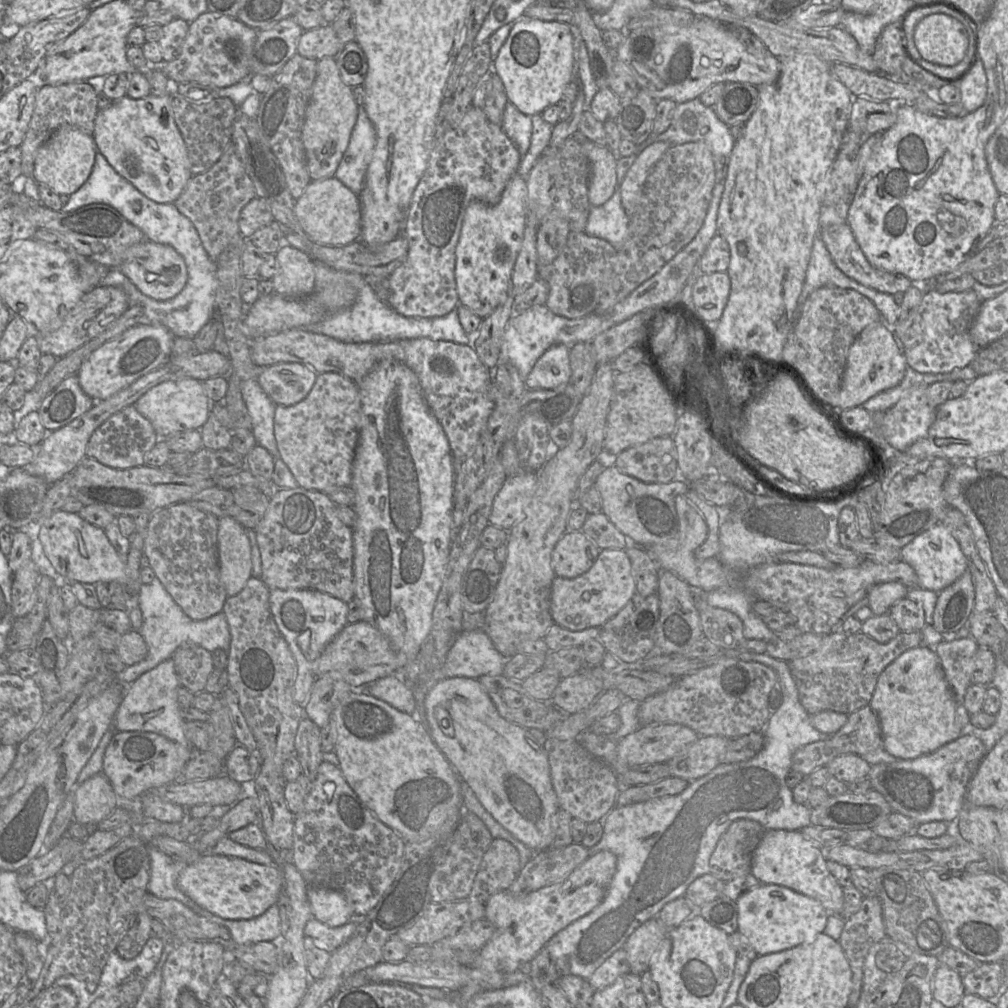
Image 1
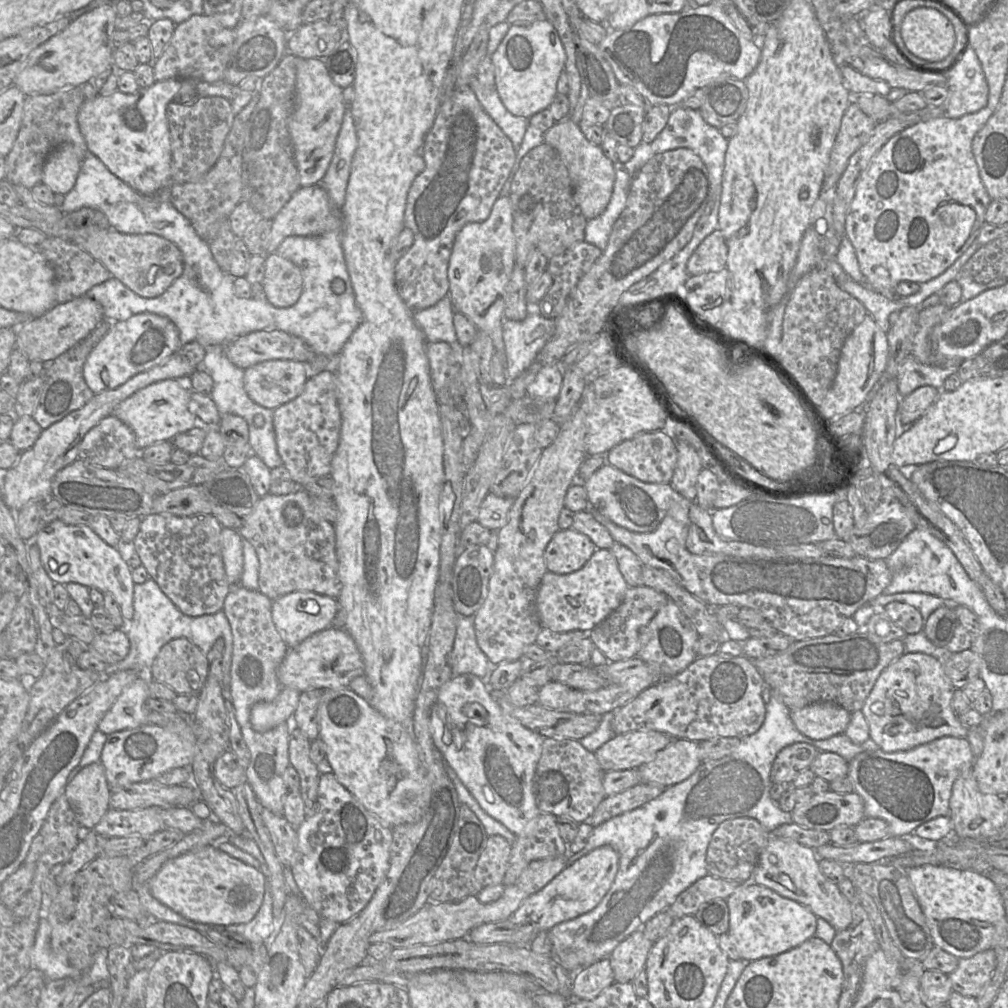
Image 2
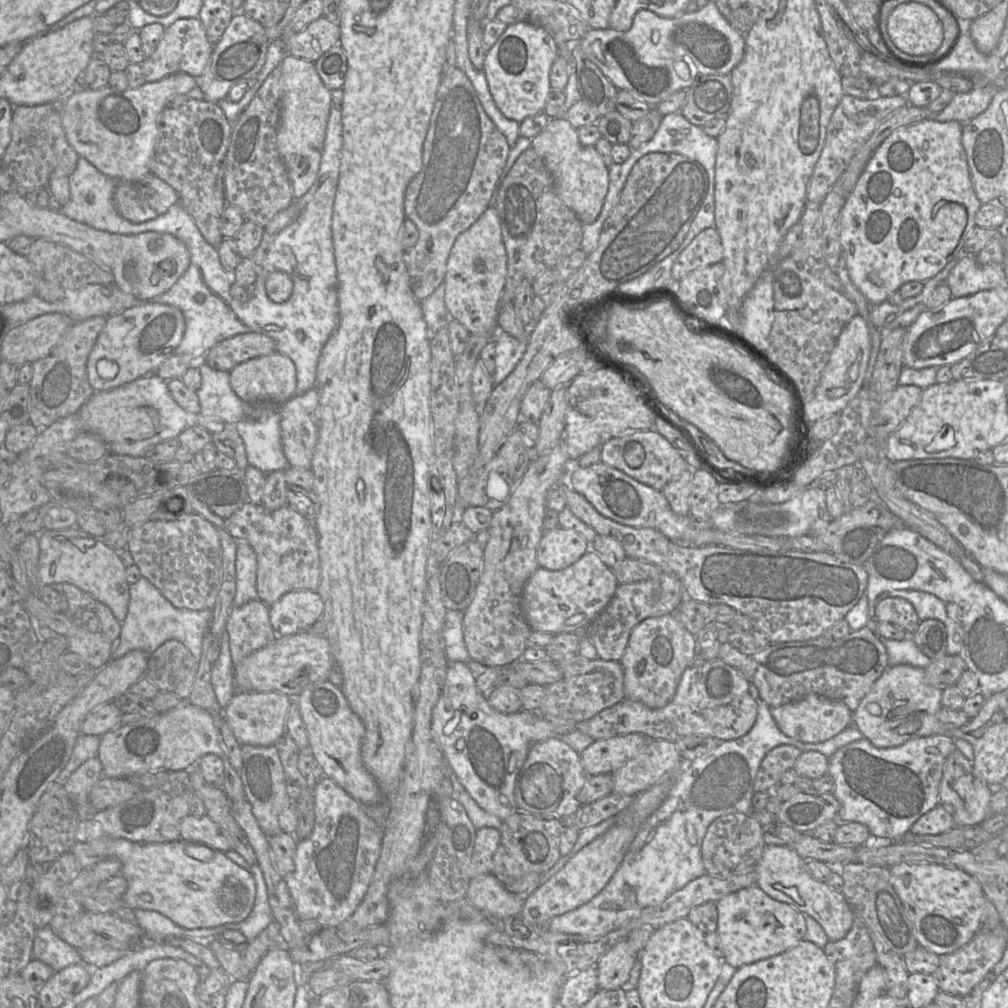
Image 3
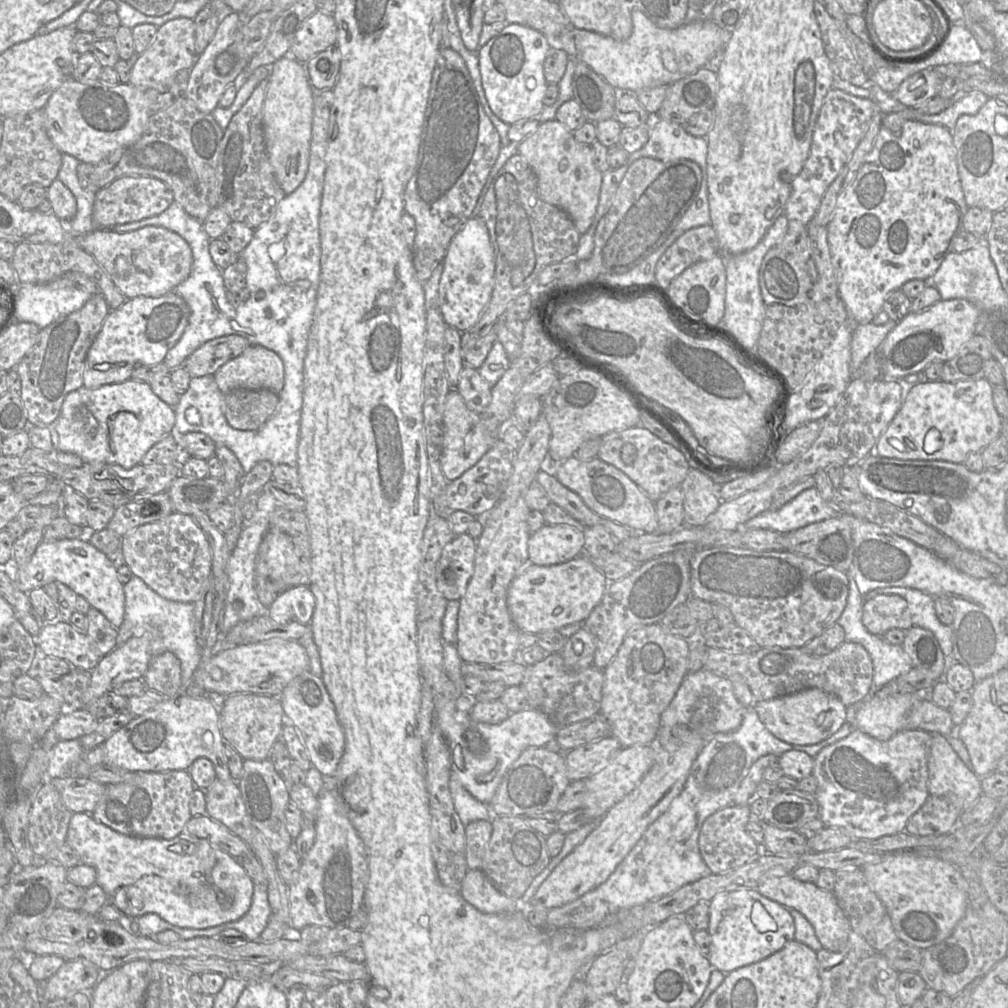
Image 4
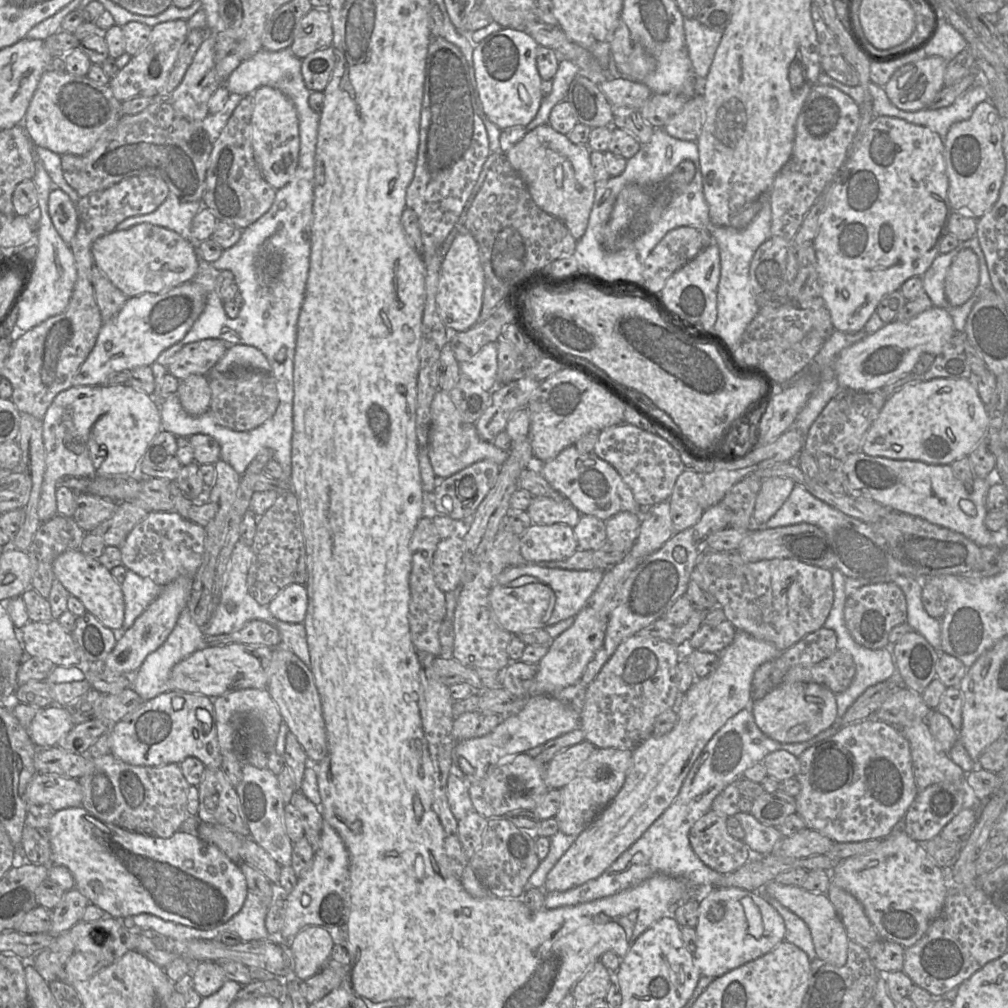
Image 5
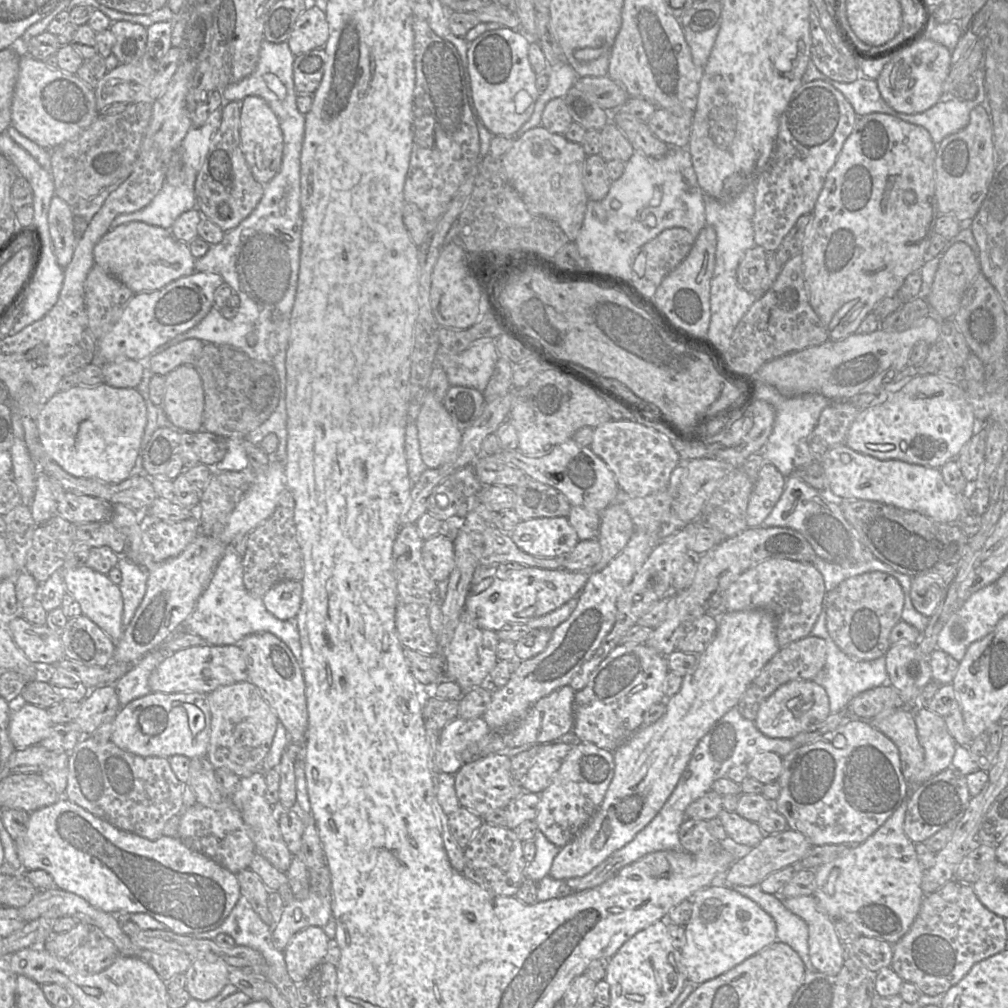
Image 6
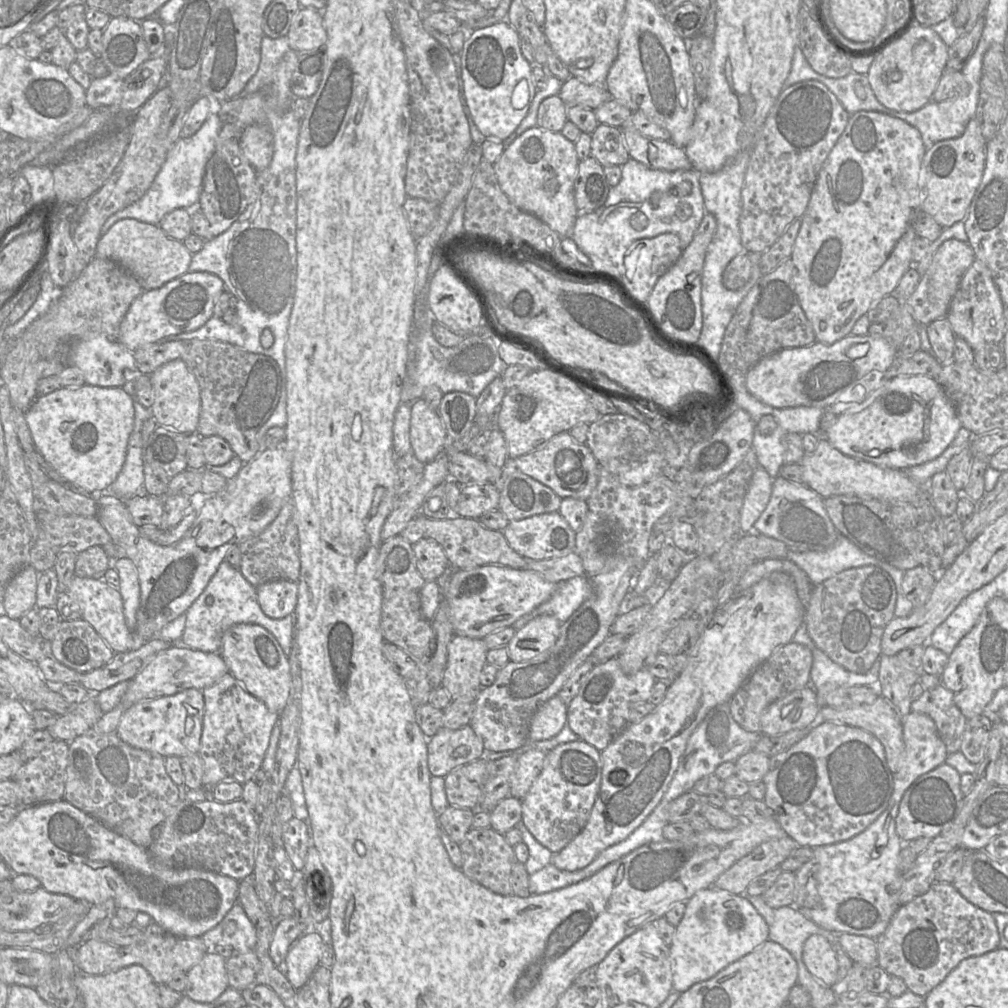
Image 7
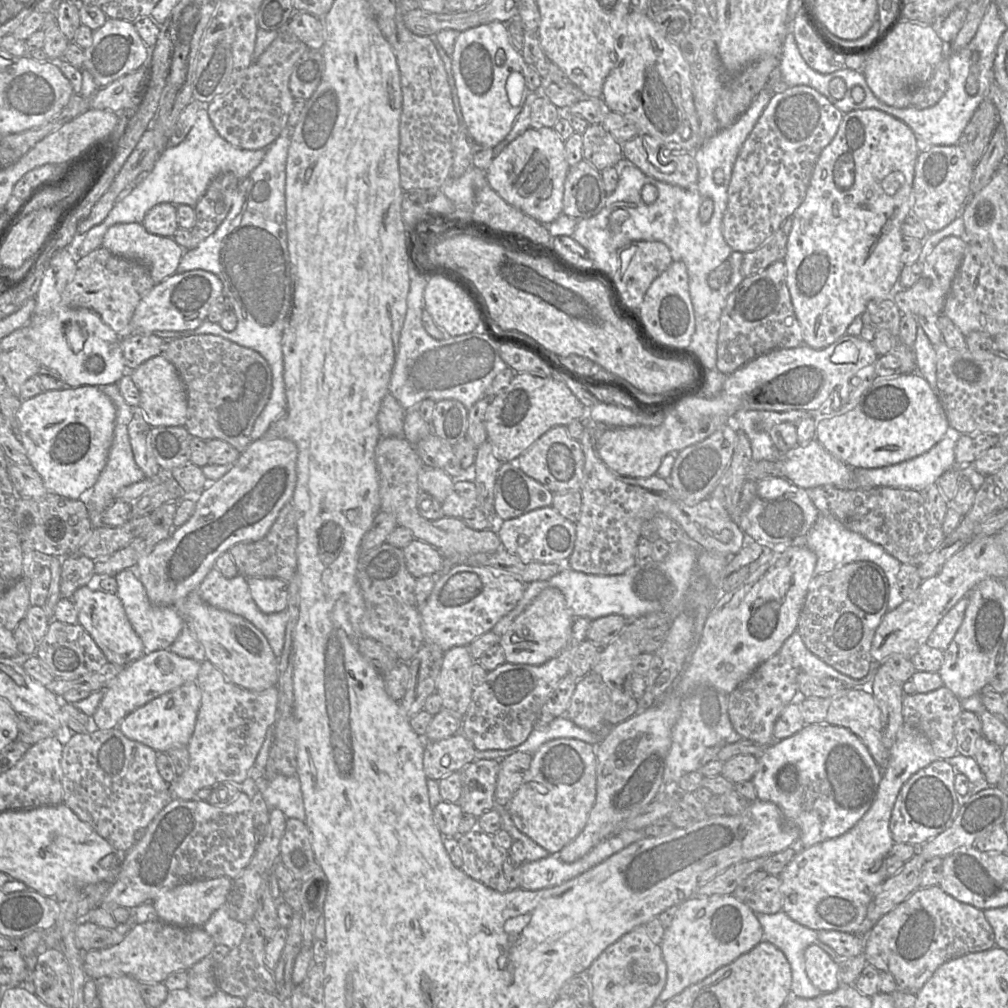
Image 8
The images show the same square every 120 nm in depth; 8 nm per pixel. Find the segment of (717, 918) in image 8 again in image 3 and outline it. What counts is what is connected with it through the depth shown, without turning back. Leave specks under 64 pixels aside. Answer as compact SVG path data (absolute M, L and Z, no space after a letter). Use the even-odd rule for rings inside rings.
M756 886L730 893L716 902L718 933L723 961L739 968L781 954L804 939L805 915L793 906L777 901Z

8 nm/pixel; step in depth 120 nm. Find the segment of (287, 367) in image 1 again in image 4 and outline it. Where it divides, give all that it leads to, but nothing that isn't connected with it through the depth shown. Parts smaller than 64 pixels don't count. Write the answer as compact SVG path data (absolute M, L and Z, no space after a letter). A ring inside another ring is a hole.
M250 345L240 356L221 366L213 376L224 394L235 389L268 389L278 395L284 385L284 365L274 351Z

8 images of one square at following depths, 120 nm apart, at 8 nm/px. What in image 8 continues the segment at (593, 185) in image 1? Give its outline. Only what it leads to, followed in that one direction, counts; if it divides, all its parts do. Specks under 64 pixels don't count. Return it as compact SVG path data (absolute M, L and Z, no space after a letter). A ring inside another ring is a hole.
M530 127L494 157L486 179L507 203L538 222L549 224L563 213L564 182L569 170L565 141L554 127Z

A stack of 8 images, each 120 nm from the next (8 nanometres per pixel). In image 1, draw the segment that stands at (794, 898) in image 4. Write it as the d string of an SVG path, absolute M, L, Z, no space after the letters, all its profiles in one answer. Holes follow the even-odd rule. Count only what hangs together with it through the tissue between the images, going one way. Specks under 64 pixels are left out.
M768 830L755 848L751 873L762 884L777 884L818 900L830 915L841 915L843 887L827 868L824 849L800 831Z

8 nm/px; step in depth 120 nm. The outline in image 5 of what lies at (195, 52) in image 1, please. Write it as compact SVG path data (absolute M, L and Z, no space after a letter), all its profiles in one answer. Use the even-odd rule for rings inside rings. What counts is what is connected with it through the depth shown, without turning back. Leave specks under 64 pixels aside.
M183 19L161 22L152 27L150 39L146 46L137 55L132 56L126 66L119 69L116 76L110 79L108 85L114 97L122 102L144 95L155 97L158 95L157 91L160 91L161 96L168 95L165 87L188 32L187 21Z

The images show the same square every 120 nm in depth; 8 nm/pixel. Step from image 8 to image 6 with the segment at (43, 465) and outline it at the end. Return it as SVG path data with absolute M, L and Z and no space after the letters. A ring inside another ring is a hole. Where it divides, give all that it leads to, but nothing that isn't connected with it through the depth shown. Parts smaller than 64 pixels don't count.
M105 383L76 385L59 391L42 406L37 418L38 440L47 456L70 475L116 484L132 474L146 422L146 403L136 388L117 388Z

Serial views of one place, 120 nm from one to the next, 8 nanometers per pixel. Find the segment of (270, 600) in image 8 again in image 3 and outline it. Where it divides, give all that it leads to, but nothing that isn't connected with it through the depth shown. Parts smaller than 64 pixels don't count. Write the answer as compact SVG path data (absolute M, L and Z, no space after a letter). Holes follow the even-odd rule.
M297 590L283 595L269 607L272 628L278 636L306 631L319 620L324 602L316 591Z

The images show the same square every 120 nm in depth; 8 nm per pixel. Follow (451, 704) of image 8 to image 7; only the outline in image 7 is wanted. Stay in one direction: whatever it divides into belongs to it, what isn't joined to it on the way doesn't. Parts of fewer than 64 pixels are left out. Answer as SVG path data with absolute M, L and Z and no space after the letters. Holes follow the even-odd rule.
M458 635L452 638L441 686L453 700L475 702L482 689L480 674L487 664L487 652L483 639Z

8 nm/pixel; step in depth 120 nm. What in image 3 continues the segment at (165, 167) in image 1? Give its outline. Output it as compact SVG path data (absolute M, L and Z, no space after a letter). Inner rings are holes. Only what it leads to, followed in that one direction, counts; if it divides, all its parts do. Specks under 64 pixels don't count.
M178 72L159 81L146 82L139 88L119 91L109 85L98 90L69 92L64 97L62 126L66 138L77 154L87 159L100 172L115 181L140 181L150 173L150 161L158 141L158 125L166 101L177 94L186 94L197 86L195 77Z

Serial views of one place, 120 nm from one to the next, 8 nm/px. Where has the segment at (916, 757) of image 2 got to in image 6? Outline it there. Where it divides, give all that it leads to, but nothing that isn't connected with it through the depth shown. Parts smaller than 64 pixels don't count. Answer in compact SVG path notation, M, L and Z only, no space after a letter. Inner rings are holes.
M866 719L852 720L783 756L777 783L780 795L775 801L775 810L785 817L790 830L802 833L812 846L864 842L897 810L909 792L897 746ZM838 735L846 738L842 748L836 748L832 743Z

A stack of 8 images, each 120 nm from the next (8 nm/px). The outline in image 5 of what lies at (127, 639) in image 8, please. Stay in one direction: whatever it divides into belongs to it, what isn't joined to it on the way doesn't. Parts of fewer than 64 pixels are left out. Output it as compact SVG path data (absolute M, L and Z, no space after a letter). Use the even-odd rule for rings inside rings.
M79 549L66 551L54 560L53 572L69 593L83 603L87 612L111 630L117 633L123 631L125 603L121 585L97 559L83 554Z

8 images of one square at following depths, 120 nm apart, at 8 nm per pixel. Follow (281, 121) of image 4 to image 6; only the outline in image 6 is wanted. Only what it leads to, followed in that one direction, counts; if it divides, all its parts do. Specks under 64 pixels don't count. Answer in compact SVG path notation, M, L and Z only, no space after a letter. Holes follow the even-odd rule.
M247 96L241 101L240 137L241 150L253 177L261 184L268 183L280 171L284 142L279 121L262 98Z

